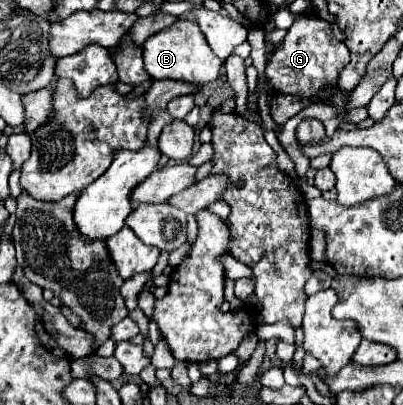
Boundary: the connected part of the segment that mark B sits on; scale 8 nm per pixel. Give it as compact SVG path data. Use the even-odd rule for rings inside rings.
M178 18L172 26L150 36L144 42L142 50L144 50L144 68L152 80L180 80L180 82L204 86L218 78L222 66L222 59L212 52L210 44L200 32L200 26L196 26L196 22L192 20Z

